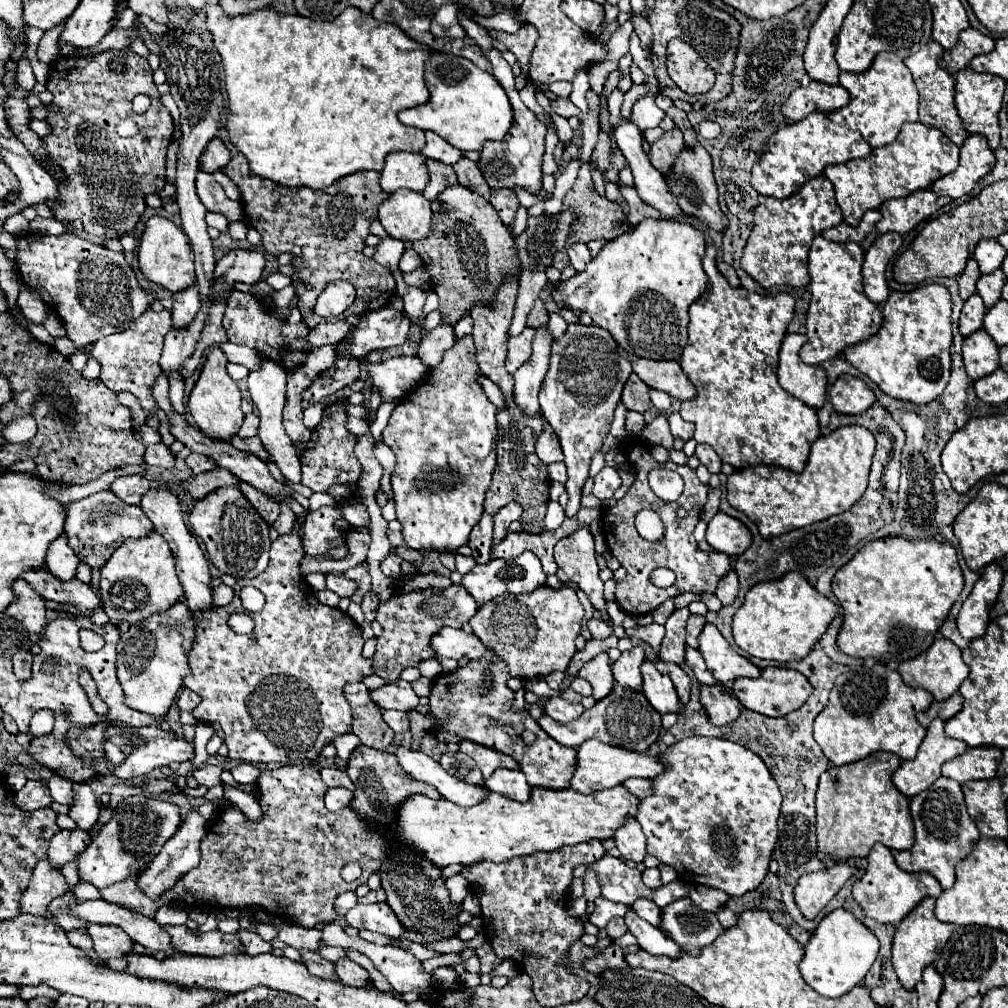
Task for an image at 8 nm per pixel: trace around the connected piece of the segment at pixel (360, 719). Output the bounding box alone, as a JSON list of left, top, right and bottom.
[344,683,396,749]

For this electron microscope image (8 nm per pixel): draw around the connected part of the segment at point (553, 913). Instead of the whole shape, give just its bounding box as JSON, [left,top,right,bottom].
[462,839,604,1007]

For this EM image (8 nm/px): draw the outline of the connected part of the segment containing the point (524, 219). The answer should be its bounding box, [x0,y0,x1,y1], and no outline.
[510,207,528,237]

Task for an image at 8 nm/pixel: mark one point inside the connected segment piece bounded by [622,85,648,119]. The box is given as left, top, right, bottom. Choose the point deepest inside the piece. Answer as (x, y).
(637, 92)

